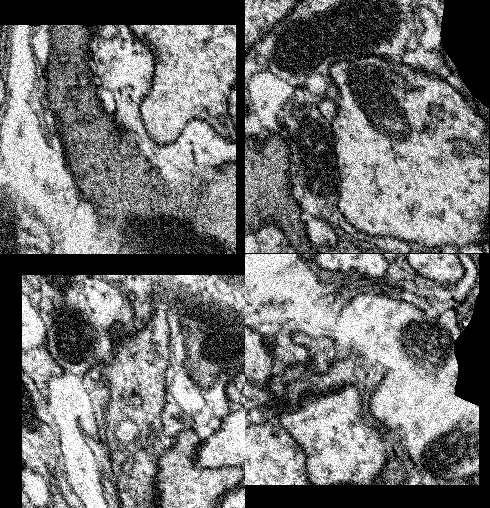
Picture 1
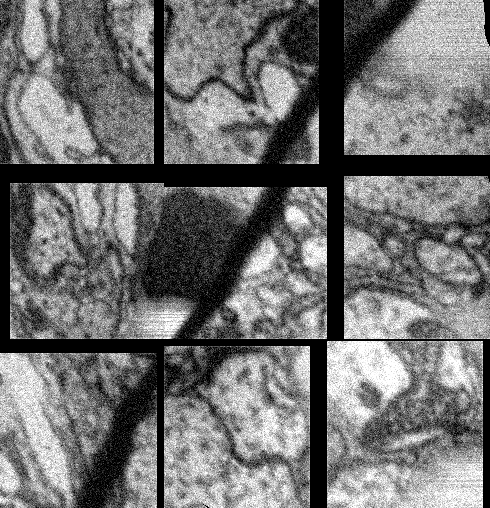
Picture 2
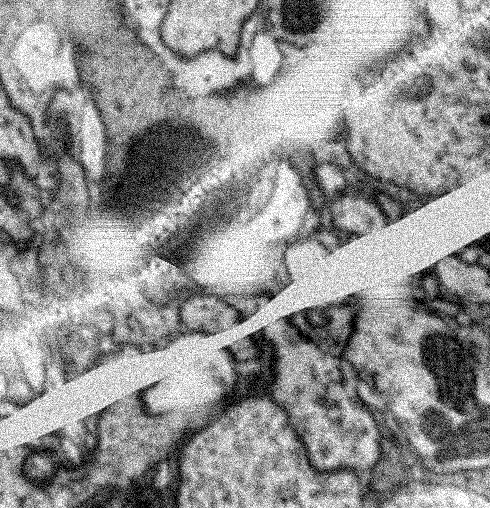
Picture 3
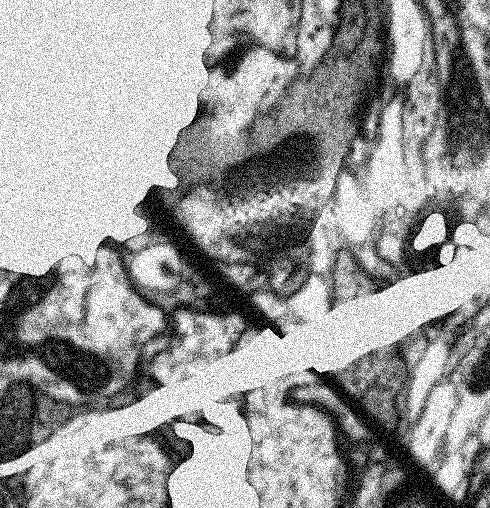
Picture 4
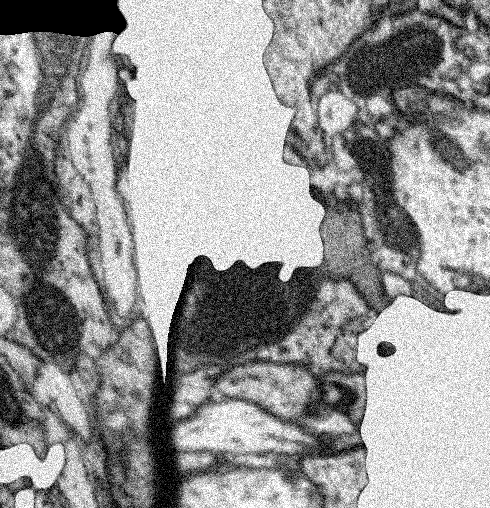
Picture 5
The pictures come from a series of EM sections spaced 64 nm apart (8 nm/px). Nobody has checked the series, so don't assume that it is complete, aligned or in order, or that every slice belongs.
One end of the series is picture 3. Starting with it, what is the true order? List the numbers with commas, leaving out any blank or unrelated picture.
3, 2, 1, 5, 4

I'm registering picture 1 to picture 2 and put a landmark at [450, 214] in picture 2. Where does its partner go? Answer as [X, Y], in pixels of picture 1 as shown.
[444, 230]

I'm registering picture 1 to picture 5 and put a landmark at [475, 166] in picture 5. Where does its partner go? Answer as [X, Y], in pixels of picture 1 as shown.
[415, 138]

